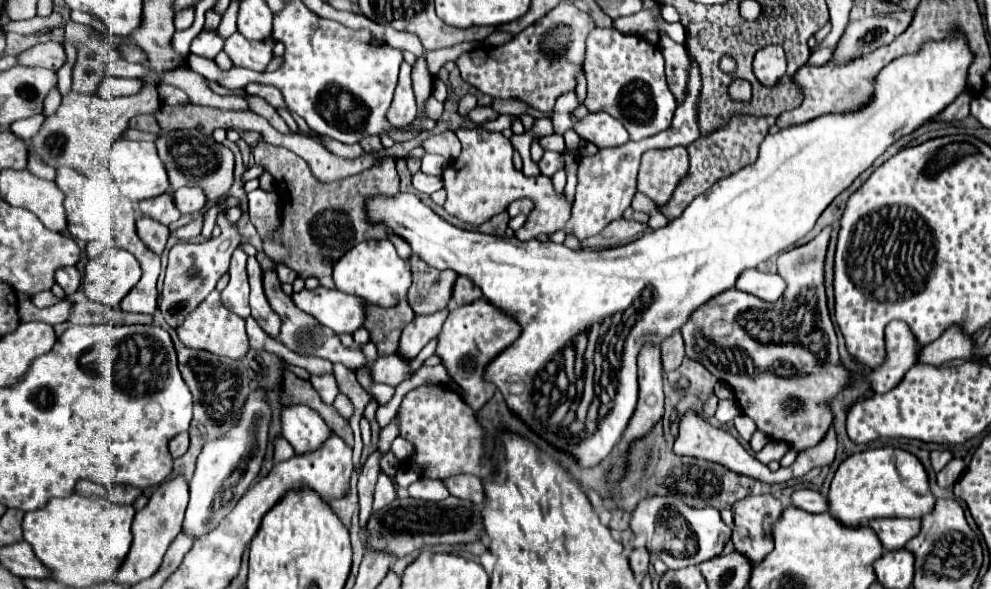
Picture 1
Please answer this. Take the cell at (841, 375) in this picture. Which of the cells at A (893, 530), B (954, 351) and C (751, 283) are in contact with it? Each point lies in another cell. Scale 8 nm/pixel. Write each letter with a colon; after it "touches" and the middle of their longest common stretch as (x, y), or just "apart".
A: apart
B: touches (917, 355)
C: touches (761, 298)

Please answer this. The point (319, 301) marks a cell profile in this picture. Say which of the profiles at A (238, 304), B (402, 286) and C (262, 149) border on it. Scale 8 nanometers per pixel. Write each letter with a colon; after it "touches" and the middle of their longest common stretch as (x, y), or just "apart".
A: apart
B: touches (352, 295)
C: touches (327, 287)

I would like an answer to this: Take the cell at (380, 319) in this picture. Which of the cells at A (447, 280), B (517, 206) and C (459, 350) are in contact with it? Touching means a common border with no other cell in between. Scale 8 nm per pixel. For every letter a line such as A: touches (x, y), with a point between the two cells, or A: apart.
A: touches (411, 307)
B: apart
C: apart

